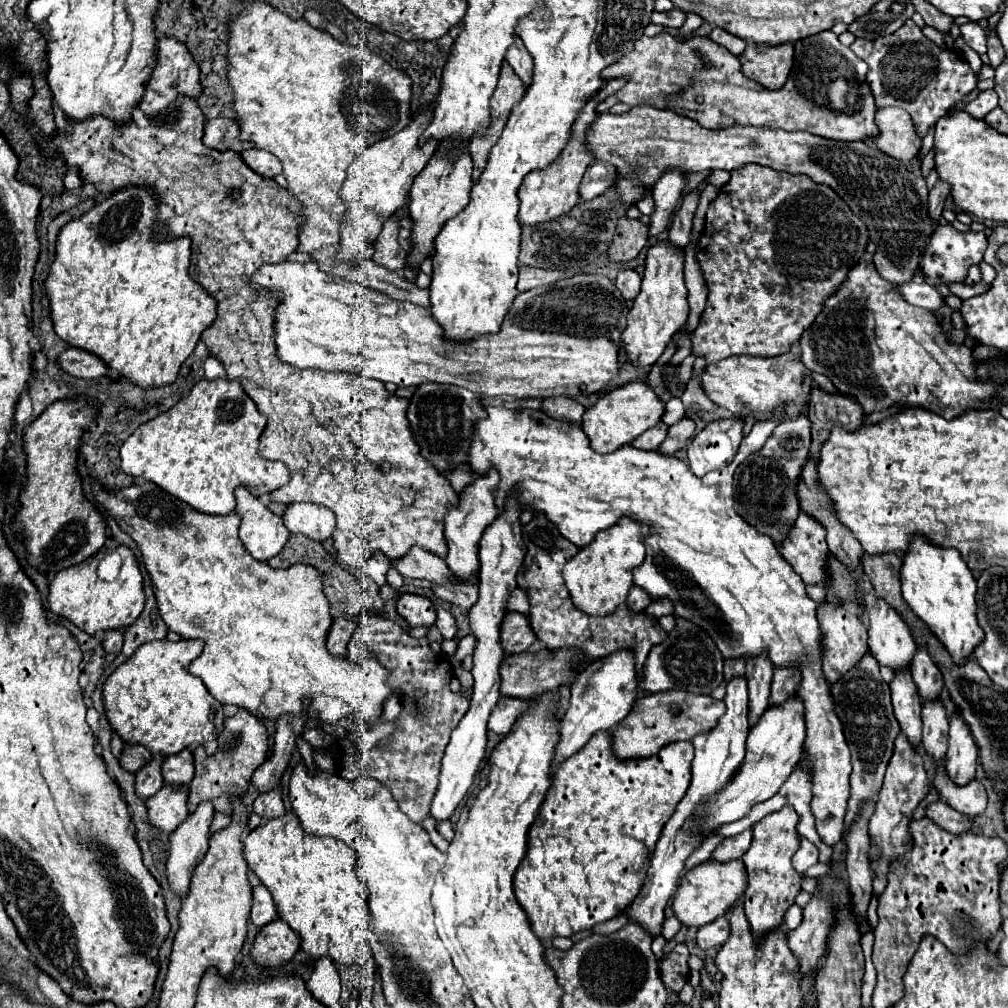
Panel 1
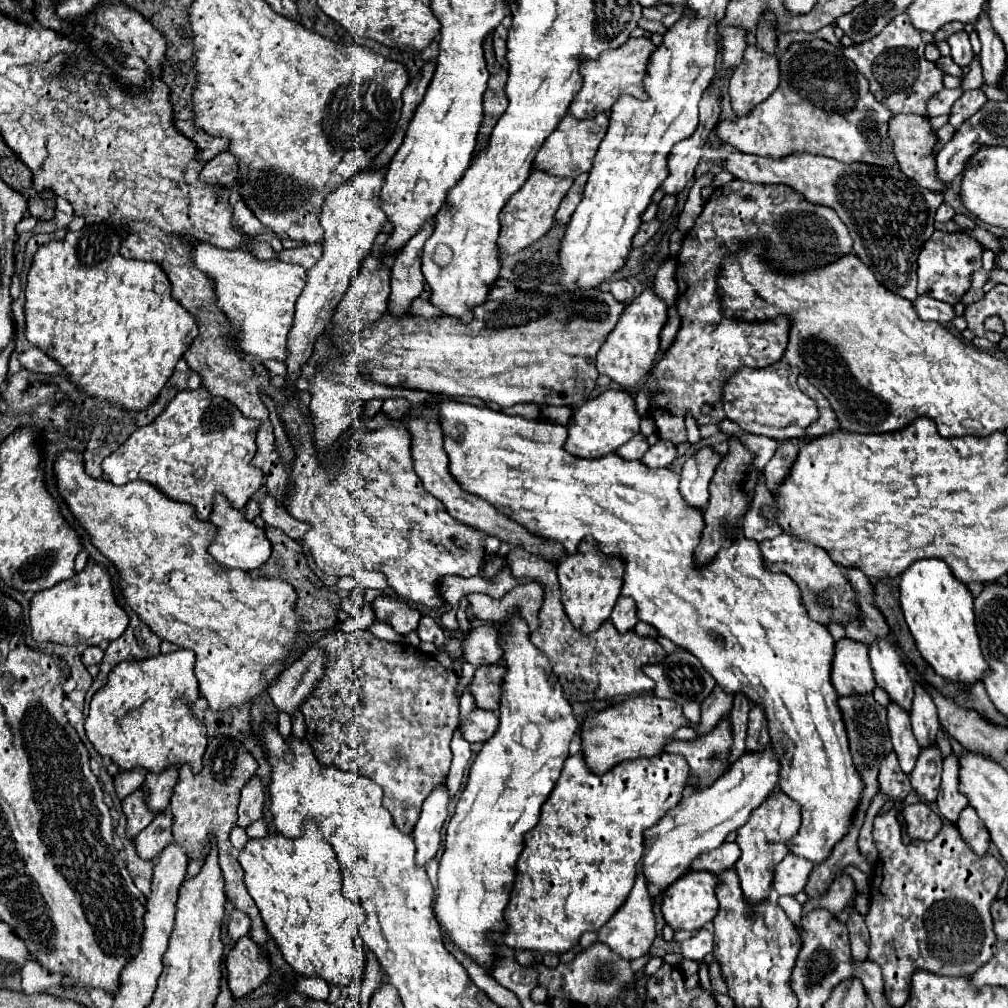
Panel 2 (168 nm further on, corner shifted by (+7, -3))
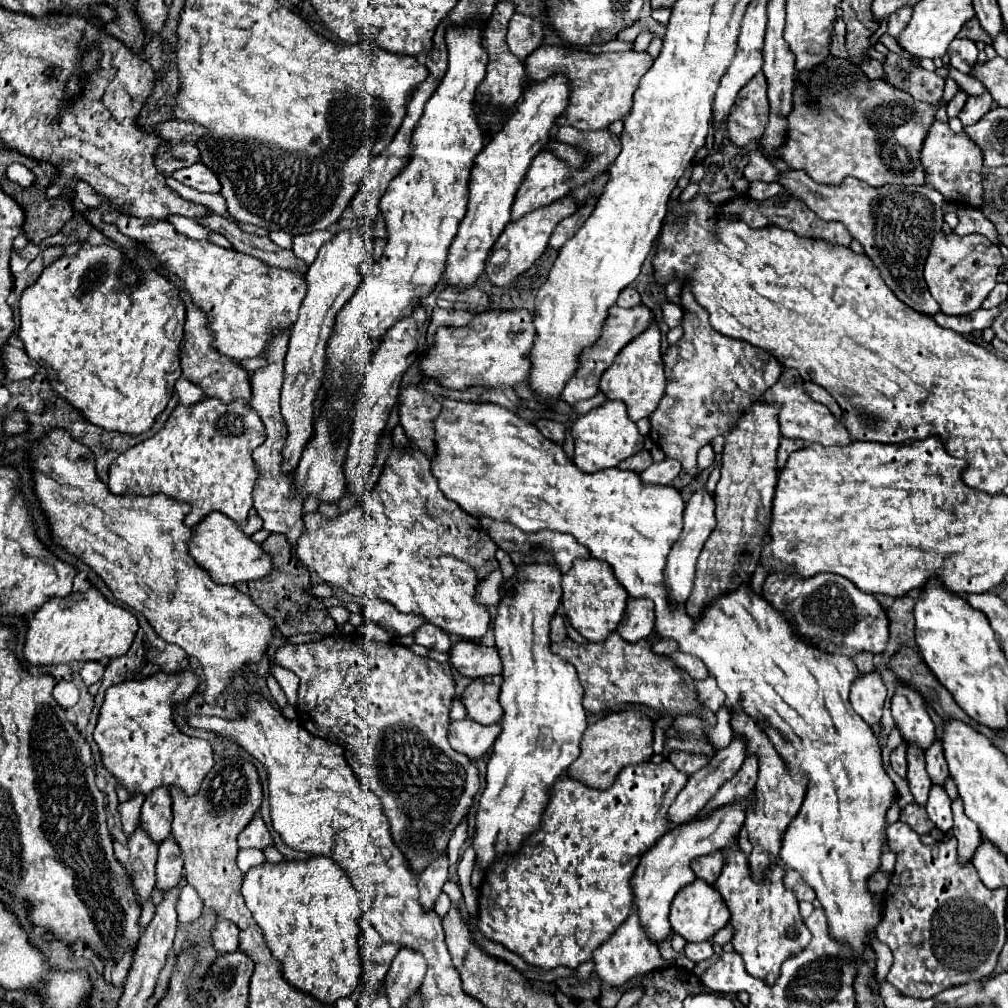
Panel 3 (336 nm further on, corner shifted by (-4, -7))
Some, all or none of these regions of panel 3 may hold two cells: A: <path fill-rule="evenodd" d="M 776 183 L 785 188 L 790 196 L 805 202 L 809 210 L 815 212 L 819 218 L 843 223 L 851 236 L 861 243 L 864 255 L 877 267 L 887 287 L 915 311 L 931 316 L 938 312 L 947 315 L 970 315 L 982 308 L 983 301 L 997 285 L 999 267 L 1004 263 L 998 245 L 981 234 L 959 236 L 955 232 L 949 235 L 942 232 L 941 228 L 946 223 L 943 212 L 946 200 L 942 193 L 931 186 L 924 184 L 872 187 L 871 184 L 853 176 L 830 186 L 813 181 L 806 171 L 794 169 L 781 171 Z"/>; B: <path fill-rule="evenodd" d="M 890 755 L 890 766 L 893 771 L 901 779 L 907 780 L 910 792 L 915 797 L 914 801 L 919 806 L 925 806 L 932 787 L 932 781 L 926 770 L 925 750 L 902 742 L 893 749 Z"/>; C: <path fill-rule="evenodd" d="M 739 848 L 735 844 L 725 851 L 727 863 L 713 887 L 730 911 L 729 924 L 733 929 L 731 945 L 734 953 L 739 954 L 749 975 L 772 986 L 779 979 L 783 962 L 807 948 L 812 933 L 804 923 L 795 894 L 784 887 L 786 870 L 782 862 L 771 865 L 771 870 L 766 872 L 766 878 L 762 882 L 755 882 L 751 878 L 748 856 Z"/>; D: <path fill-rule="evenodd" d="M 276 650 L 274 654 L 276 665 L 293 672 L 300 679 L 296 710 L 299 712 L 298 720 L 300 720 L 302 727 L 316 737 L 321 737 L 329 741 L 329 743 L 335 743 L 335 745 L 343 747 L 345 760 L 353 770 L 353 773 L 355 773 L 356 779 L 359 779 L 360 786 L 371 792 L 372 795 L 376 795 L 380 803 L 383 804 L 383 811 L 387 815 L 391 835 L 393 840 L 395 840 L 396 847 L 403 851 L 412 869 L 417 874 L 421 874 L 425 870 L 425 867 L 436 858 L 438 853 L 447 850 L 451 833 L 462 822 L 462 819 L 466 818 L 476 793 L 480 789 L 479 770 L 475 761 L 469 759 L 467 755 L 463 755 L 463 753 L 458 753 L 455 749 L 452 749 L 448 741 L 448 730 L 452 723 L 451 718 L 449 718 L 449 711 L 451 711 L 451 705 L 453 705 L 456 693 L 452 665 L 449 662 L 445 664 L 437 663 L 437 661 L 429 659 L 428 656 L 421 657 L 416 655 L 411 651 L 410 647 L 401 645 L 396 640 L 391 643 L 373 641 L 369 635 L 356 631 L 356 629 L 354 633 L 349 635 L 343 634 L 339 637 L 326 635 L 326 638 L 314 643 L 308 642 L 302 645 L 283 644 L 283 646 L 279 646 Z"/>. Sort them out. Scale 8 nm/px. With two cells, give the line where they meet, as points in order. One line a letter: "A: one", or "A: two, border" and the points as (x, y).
A: two, border (941, 232), (931, 240), (922, 272), (930, 295), (940, 311)
B: two, border (908, 744), (905, 751), (907, 761), (905, 773), (907, 779)
C: one
D: one

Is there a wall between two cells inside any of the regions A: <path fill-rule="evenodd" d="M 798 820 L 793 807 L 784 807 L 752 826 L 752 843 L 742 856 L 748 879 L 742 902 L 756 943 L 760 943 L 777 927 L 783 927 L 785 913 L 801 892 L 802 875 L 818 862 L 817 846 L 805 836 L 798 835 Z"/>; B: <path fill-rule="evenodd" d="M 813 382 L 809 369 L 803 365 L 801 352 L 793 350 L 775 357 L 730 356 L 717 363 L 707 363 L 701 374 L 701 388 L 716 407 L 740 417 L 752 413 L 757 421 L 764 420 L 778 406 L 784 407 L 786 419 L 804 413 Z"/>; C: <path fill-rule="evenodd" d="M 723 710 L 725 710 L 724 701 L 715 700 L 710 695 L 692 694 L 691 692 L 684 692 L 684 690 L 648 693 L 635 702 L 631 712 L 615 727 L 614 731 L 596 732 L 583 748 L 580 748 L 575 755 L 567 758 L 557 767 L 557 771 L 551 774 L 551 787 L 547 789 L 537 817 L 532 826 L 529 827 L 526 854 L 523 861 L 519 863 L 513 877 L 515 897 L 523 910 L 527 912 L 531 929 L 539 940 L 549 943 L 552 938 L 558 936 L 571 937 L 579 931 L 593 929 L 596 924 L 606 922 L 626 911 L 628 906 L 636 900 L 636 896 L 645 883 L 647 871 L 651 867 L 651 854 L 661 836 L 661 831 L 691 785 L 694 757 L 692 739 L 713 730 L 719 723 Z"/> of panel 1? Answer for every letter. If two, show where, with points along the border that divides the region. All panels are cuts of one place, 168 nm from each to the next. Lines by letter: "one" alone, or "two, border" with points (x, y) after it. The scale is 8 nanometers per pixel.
A: two, border (798, 835), (798, 845), (792, 854), (791, 863), (802, 874)
B: one
C: two, border (612, 731), (612, 748), (620, 758), (646, 757), (653, 755), (671, 741), (691, 741)

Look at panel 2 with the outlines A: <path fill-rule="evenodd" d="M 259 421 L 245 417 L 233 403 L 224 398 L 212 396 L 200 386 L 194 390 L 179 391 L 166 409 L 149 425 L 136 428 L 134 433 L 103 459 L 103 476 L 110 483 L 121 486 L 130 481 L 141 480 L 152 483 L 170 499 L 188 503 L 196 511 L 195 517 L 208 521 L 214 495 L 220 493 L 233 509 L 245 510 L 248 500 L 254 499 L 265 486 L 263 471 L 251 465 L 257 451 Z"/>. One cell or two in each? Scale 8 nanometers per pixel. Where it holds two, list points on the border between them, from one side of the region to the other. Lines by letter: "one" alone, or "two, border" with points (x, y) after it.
A: one

